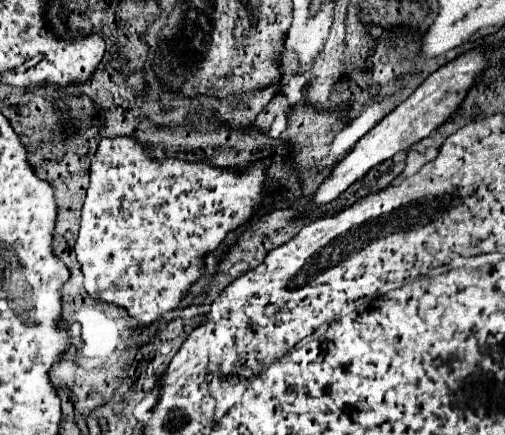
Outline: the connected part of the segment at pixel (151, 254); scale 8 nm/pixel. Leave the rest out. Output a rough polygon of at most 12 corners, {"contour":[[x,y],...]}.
{"contour":[[101,140],[75,254],[151,322],[265,196],[243,172]]}

